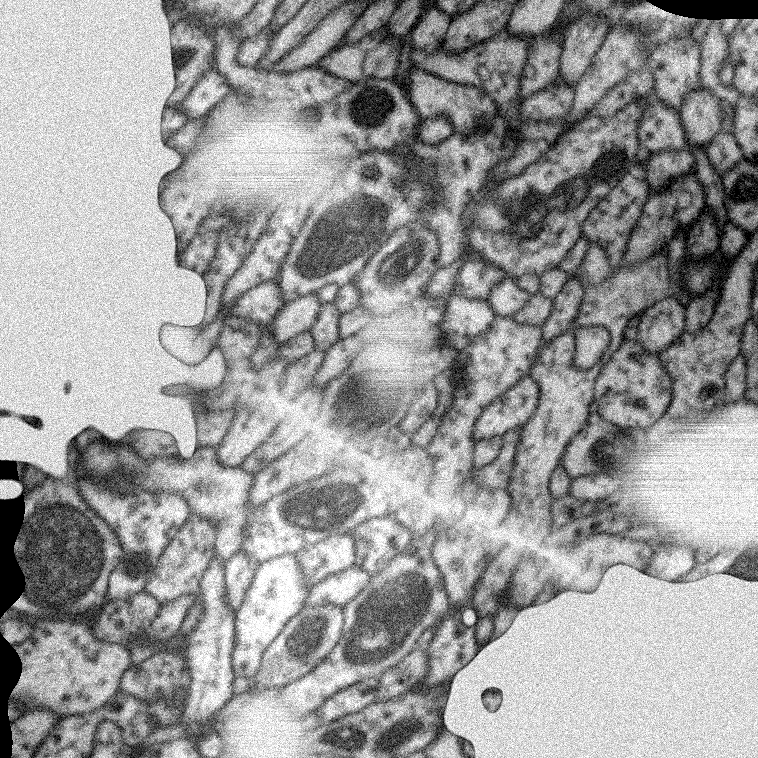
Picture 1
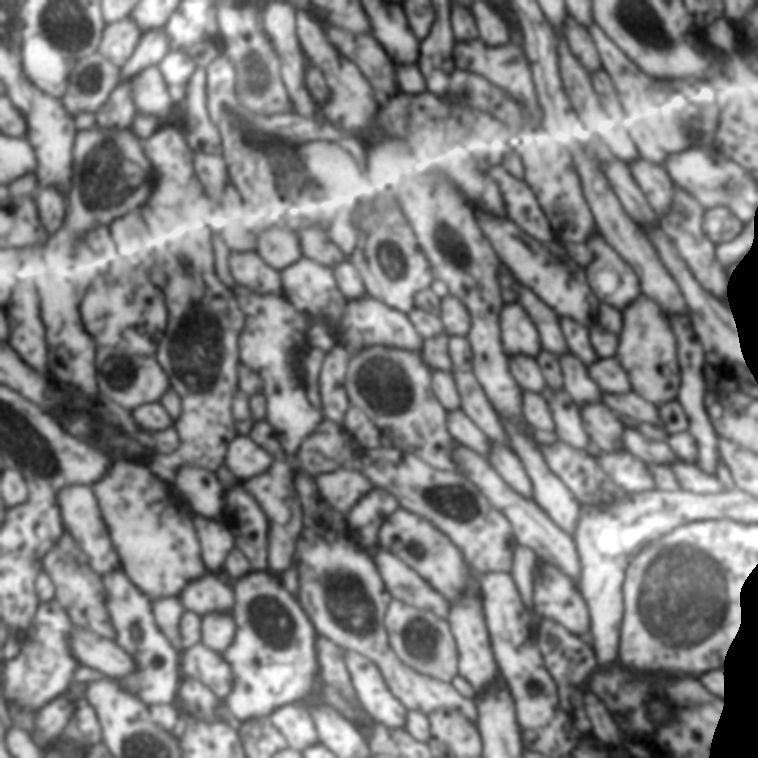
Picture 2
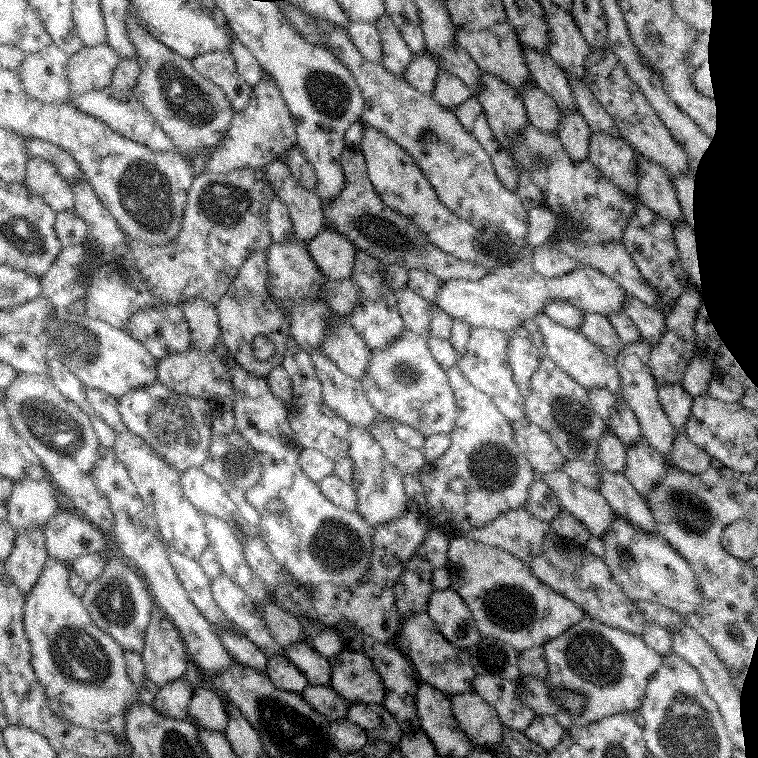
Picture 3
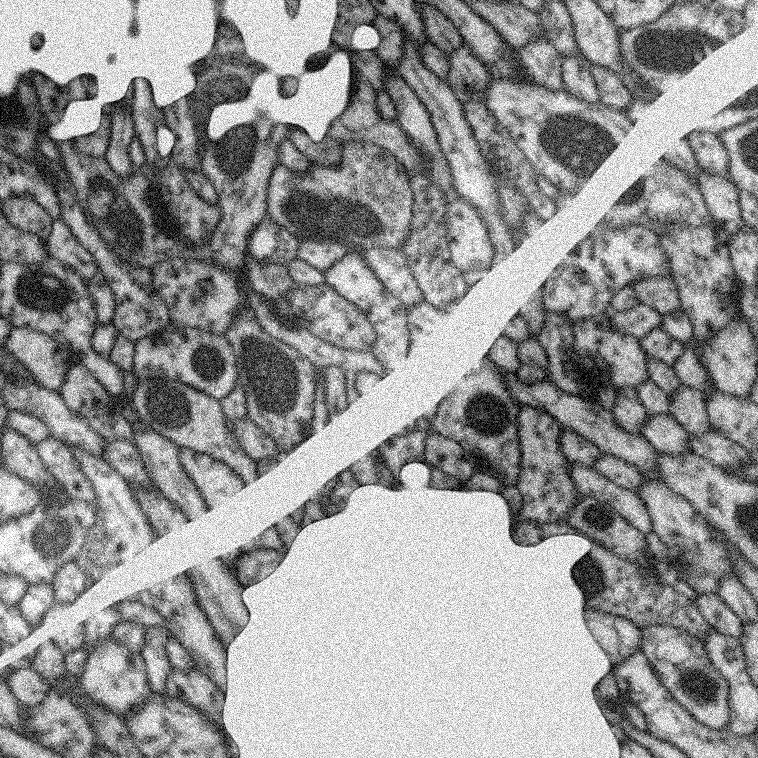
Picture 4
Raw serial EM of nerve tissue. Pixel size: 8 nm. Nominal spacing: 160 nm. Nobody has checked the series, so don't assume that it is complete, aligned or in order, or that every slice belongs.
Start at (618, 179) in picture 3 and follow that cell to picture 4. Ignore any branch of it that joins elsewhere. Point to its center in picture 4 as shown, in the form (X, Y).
(611, 91)

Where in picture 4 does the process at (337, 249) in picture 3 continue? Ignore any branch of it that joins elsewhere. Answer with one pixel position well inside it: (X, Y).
(351, 278)

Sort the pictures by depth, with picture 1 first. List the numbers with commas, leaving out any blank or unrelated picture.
1, 2, 4, 3

